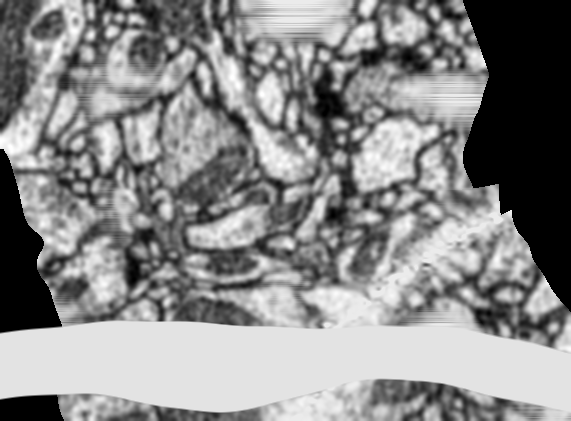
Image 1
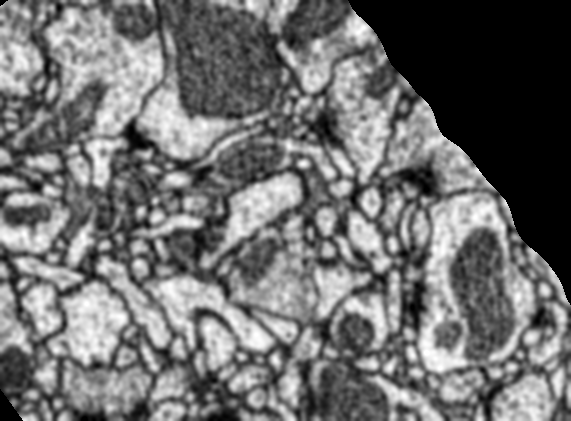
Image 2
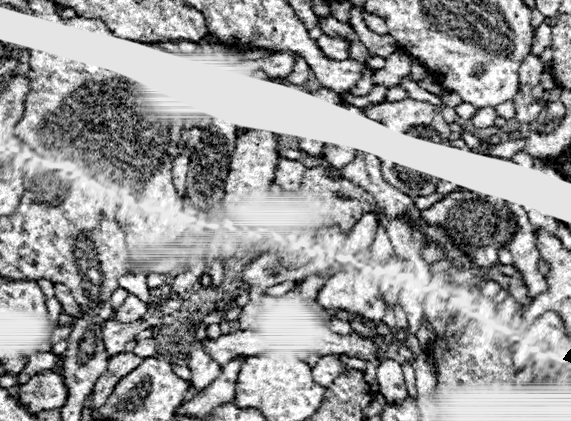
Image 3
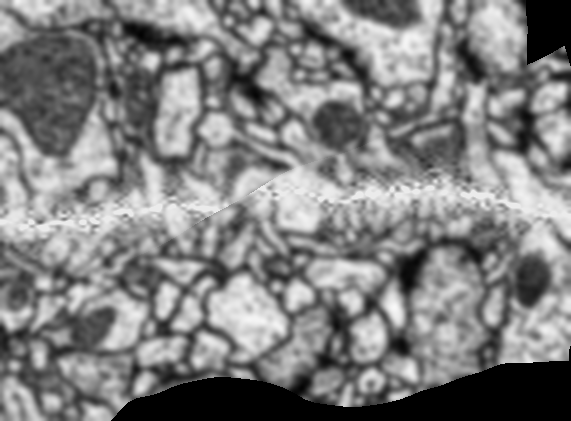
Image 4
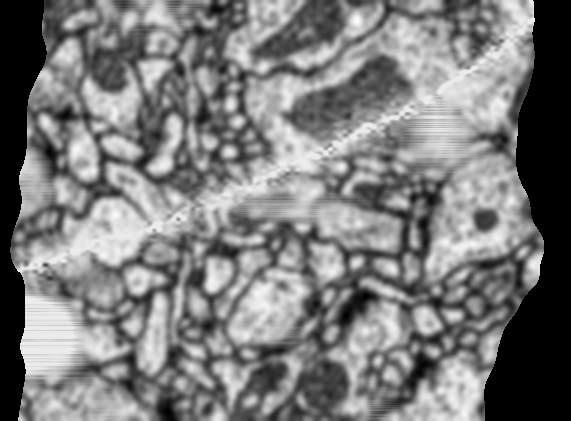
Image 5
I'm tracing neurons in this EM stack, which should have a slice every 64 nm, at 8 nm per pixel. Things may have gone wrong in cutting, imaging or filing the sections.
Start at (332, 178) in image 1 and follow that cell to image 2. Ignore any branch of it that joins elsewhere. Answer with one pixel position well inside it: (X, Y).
(139, 271)

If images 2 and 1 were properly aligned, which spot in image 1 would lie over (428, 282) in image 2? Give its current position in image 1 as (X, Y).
(56, 88)

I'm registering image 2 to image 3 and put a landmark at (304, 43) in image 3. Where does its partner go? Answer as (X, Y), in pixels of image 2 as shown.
(364, 178)

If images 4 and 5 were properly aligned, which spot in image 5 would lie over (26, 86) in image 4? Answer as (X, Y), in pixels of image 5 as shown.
(375, 93)

